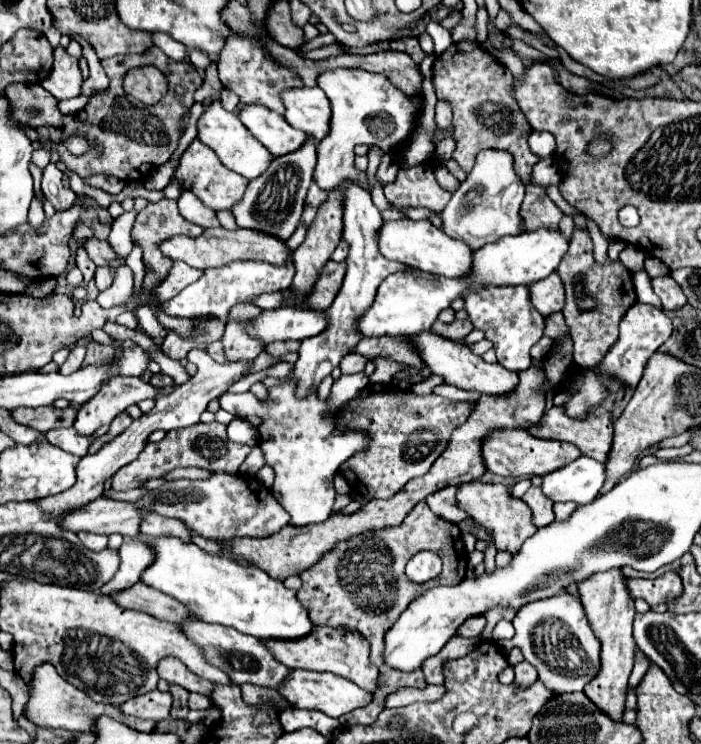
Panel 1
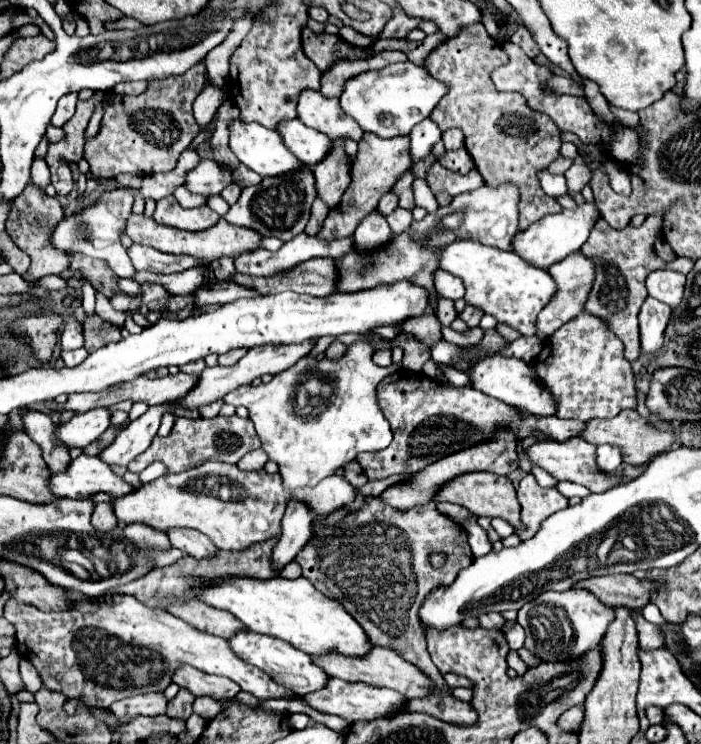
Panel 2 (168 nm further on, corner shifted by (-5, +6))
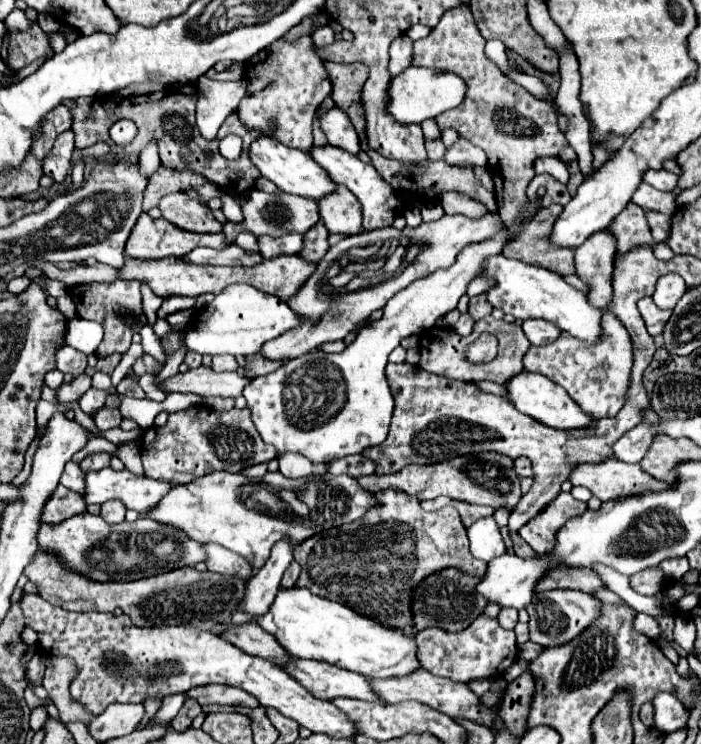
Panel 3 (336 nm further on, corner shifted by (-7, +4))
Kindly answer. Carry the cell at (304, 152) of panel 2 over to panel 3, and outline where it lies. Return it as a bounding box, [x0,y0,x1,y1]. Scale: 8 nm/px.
[309,144,403,230]

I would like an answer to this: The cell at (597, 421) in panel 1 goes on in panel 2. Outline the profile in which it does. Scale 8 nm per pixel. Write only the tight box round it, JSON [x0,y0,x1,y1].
[581,410,675,466]

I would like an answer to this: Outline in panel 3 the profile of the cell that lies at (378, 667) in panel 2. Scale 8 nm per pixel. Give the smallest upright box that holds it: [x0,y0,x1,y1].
[367,668,493,726]

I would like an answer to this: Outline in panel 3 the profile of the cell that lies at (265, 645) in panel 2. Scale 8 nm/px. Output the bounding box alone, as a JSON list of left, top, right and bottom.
[281,658,381,702]

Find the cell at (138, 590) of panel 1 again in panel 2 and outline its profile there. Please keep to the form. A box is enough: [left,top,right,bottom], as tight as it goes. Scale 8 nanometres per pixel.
[169,600,247,640]

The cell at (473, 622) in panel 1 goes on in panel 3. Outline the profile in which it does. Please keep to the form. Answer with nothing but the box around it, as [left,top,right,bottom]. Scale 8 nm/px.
[497,608,517,630]

